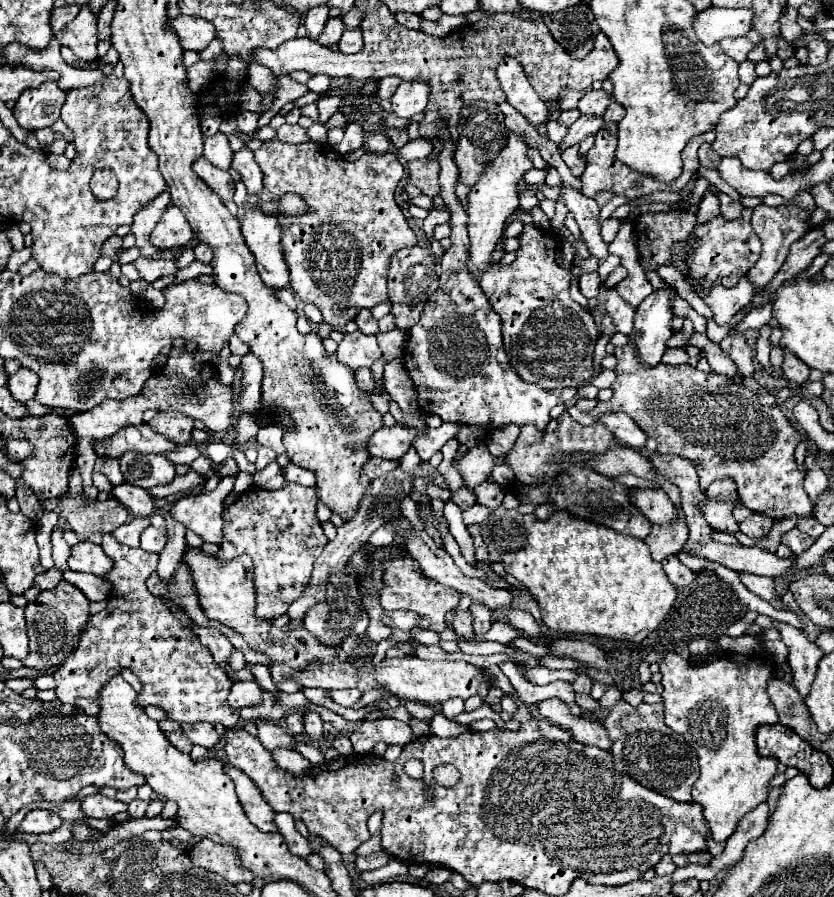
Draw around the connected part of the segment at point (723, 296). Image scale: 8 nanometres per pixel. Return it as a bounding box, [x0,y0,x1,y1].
[702,276,752,324]

